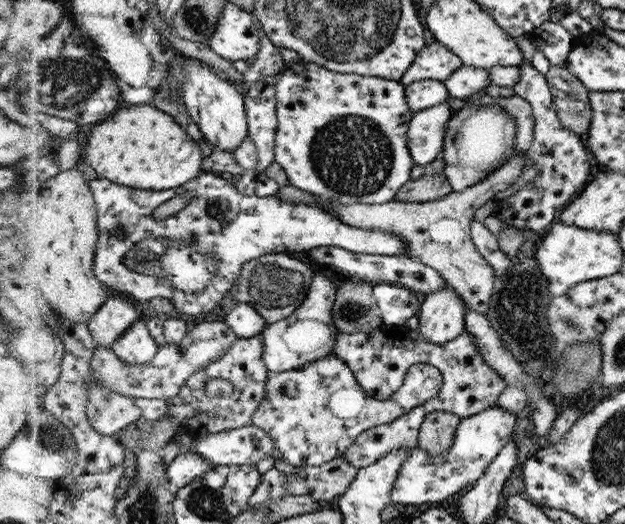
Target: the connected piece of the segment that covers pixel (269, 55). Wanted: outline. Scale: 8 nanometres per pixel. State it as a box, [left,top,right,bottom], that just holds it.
[241,20,286,95]

